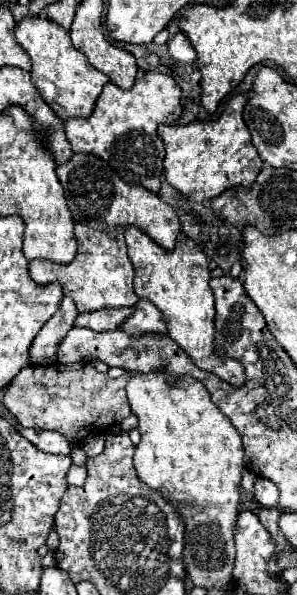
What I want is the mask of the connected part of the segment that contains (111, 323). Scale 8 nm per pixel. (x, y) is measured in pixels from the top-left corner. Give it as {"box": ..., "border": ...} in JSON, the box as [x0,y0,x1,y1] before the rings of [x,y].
{"box":[73,307,135,332],"border":[[[135,307],[123,308],[101,308],[97,312],[79,312],[75,318],[73,326],[79,328],[91,328],[95,332],[105,332],[105,330],[115,330],[119,324],[135,311]]]}

